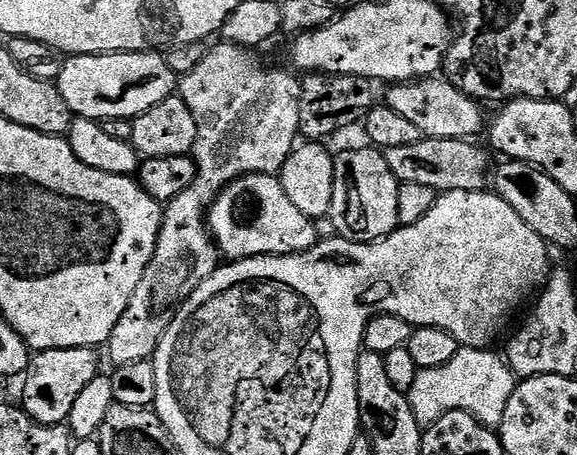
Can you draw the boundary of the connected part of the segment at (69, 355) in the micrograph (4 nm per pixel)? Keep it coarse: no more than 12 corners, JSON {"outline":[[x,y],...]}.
{"outline":[[96,348],[42,349],[19,404],[35,423],[68,422],[99,375]]}

